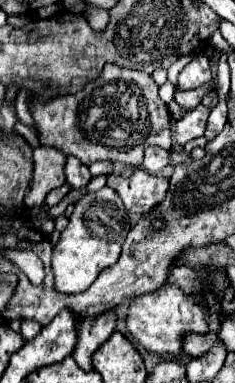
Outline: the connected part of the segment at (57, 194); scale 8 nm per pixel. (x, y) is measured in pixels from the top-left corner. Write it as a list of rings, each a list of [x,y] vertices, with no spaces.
[[[63,185],[63,187],[59,187],[59,189],[53,189],[53,191],[47,195],[45,205],[47,205],[47,207],[55,207],[55,205],[65,197],[65,193],[67,193],[69,189],[71,189],[69,185]]]

